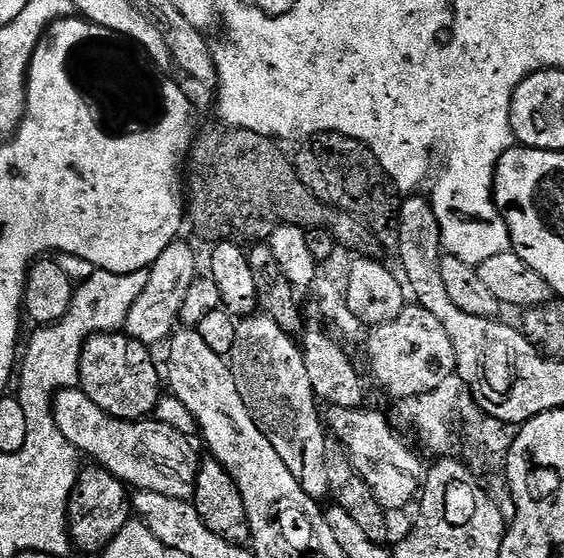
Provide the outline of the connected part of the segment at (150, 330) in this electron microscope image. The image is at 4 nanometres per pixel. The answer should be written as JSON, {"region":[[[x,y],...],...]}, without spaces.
{"region":[[[184,240],[173,242],[149,267],[147,288],[131,308],[123,330],[129,337],[139,340],[145,346],[156,347],[156,342],[164,343],[178,329],[181,309],[192,282],[198,278],[197,254],[193,246]]]}

